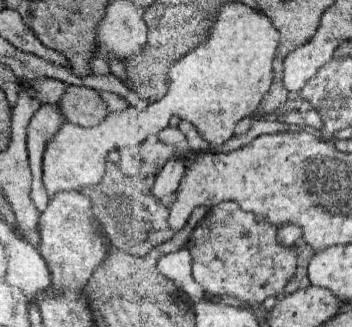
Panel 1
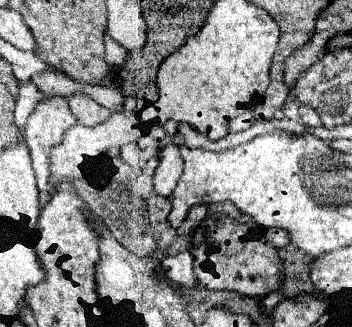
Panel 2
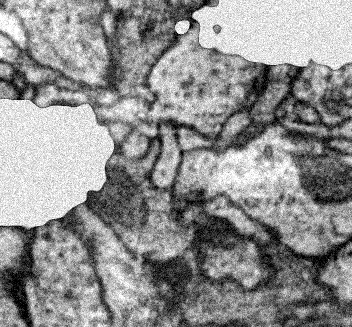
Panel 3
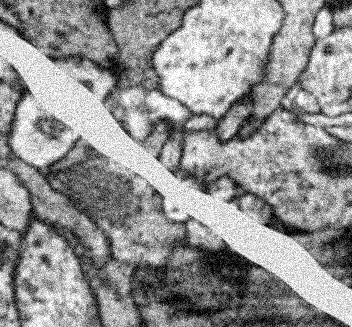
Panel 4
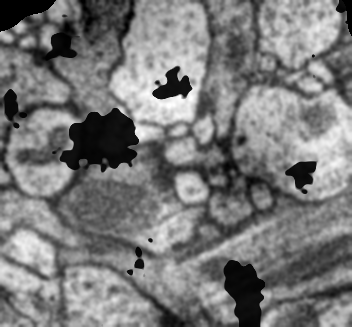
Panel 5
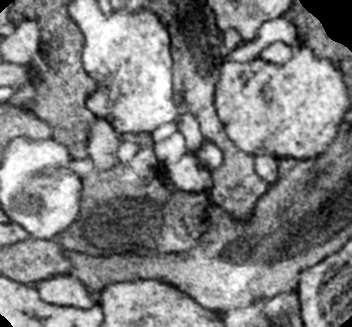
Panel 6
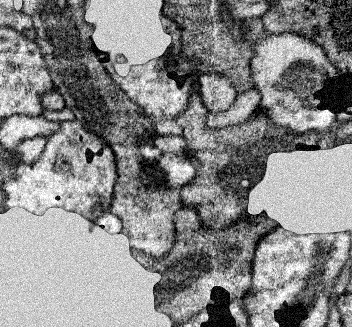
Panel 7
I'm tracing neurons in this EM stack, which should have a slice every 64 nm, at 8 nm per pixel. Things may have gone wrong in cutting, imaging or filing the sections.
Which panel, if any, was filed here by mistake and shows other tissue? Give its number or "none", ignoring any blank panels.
none

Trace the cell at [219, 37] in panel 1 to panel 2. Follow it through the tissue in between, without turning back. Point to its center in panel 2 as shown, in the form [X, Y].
[223, 70]

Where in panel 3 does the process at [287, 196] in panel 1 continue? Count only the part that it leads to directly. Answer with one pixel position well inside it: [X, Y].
[313, 199]

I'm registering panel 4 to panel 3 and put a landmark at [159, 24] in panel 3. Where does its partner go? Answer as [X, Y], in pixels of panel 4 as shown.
[168, 9]

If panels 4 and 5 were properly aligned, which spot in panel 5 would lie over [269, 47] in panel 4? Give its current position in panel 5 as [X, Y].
[214, 38]

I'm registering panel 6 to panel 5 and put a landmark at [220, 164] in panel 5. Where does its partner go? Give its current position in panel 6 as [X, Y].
[218, 151]

